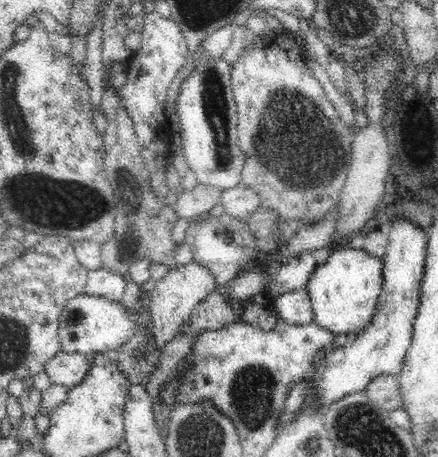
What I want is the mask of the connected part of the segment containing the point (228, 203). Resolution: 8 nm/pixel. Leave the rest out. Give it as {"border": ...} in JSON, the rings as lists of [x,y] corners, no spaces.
{"border":[[[241,183],[225,190],[221,194],[220,203],[223,204],[225,213],[241,219],[253,215],[253,211],[261,206],[258,193]]]}

